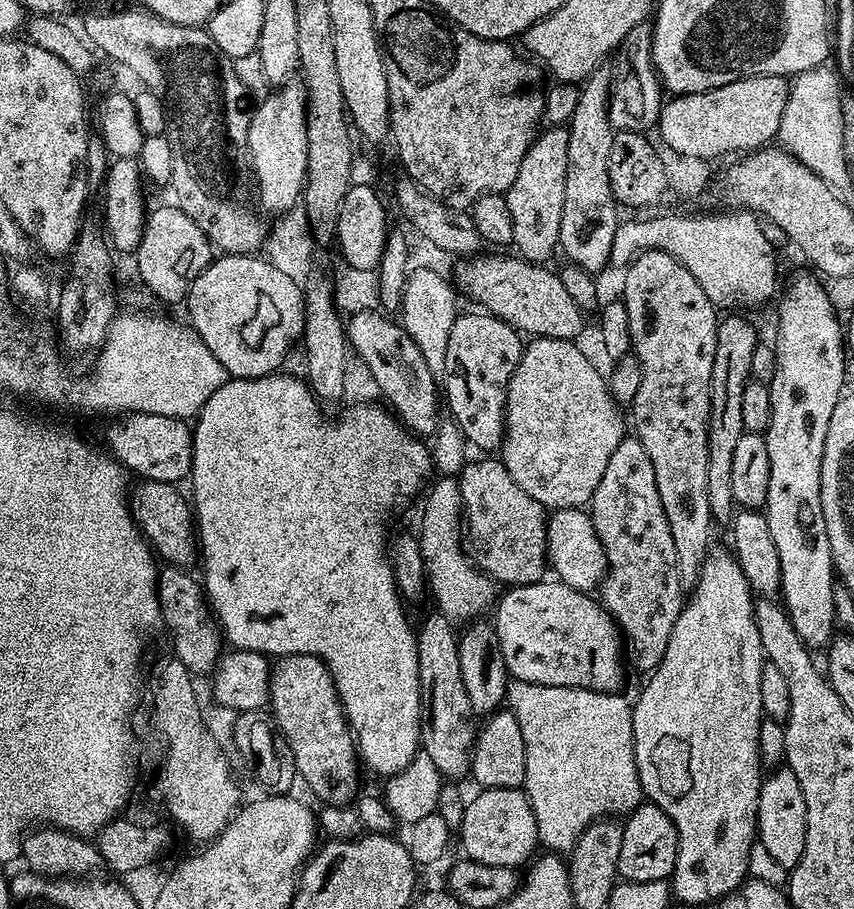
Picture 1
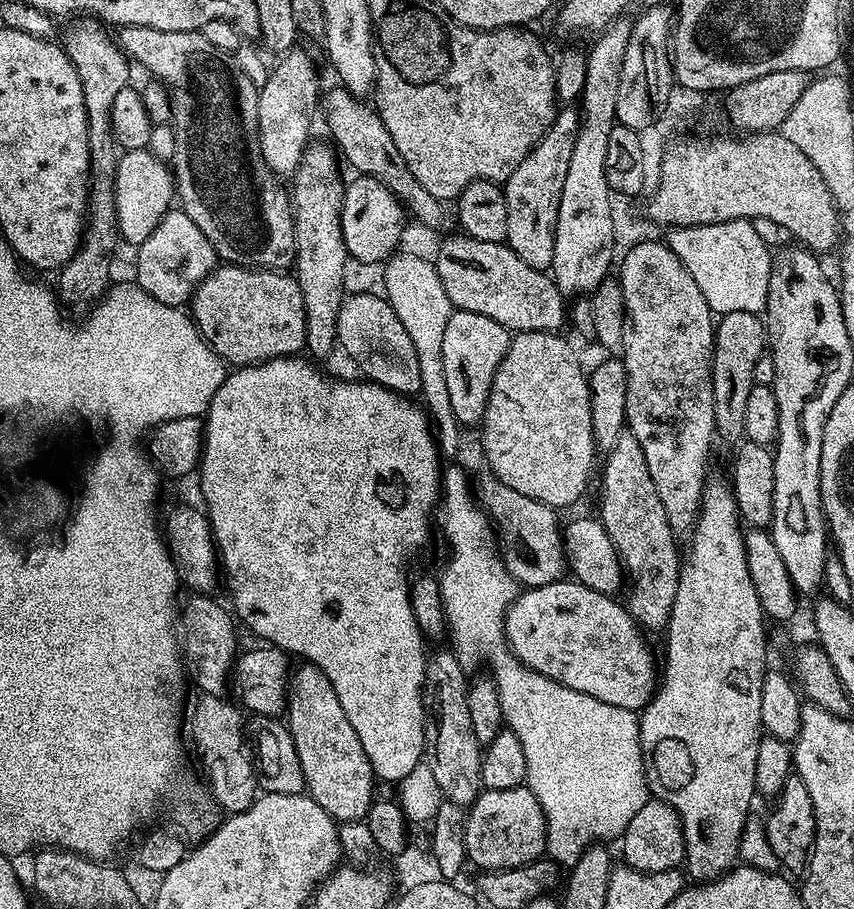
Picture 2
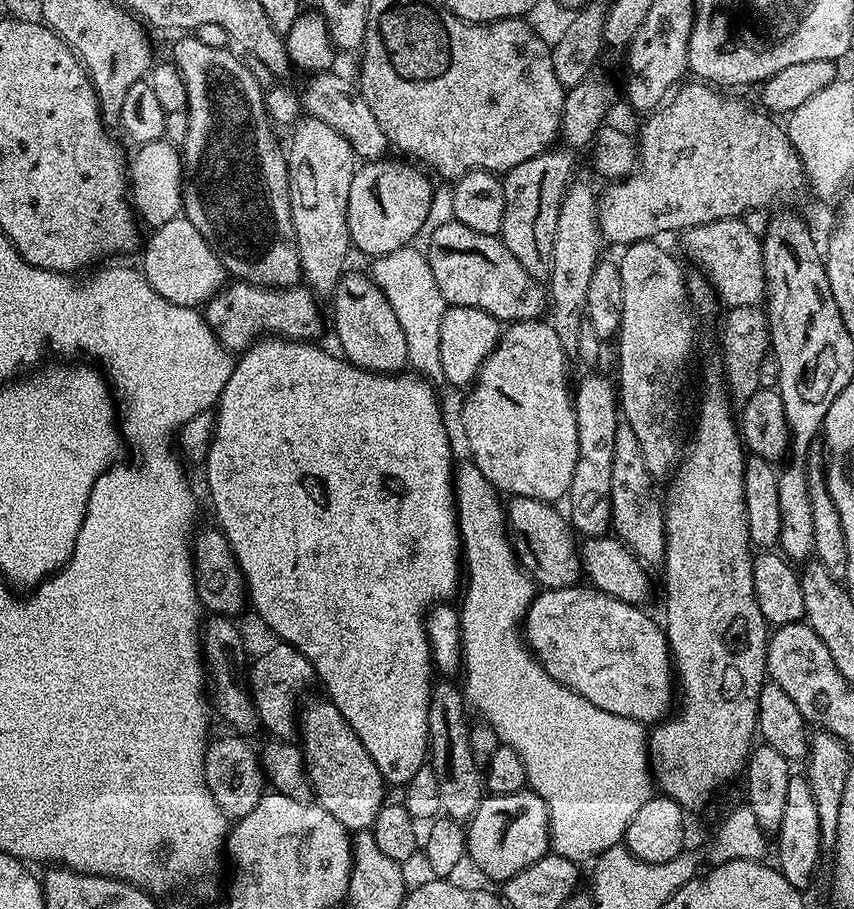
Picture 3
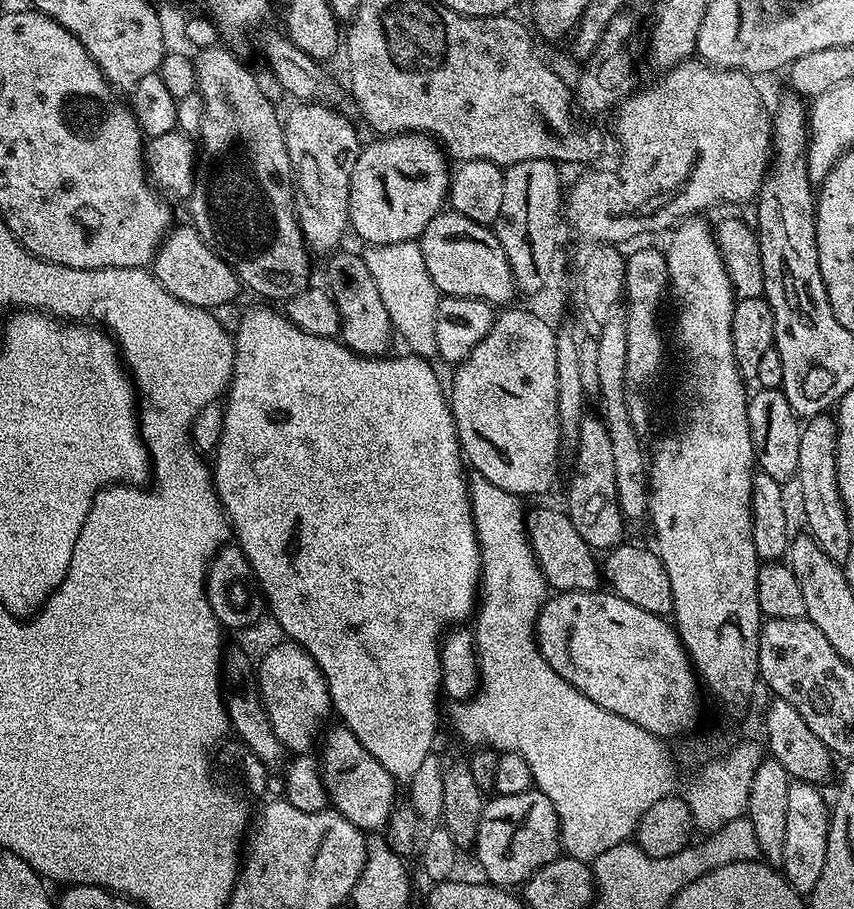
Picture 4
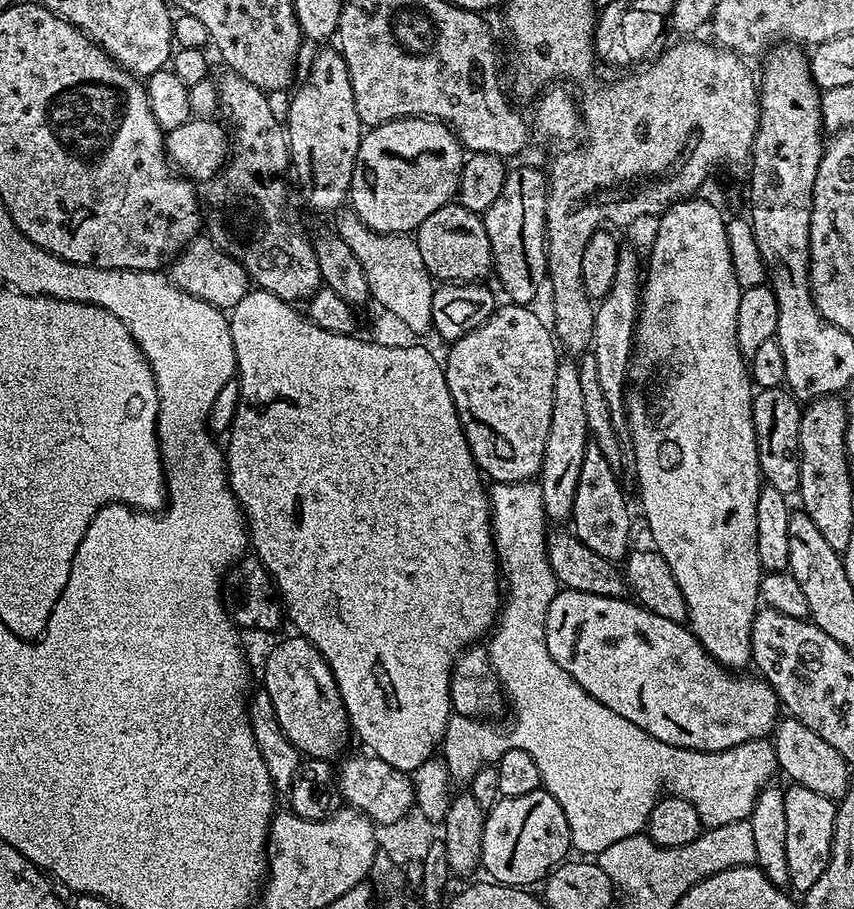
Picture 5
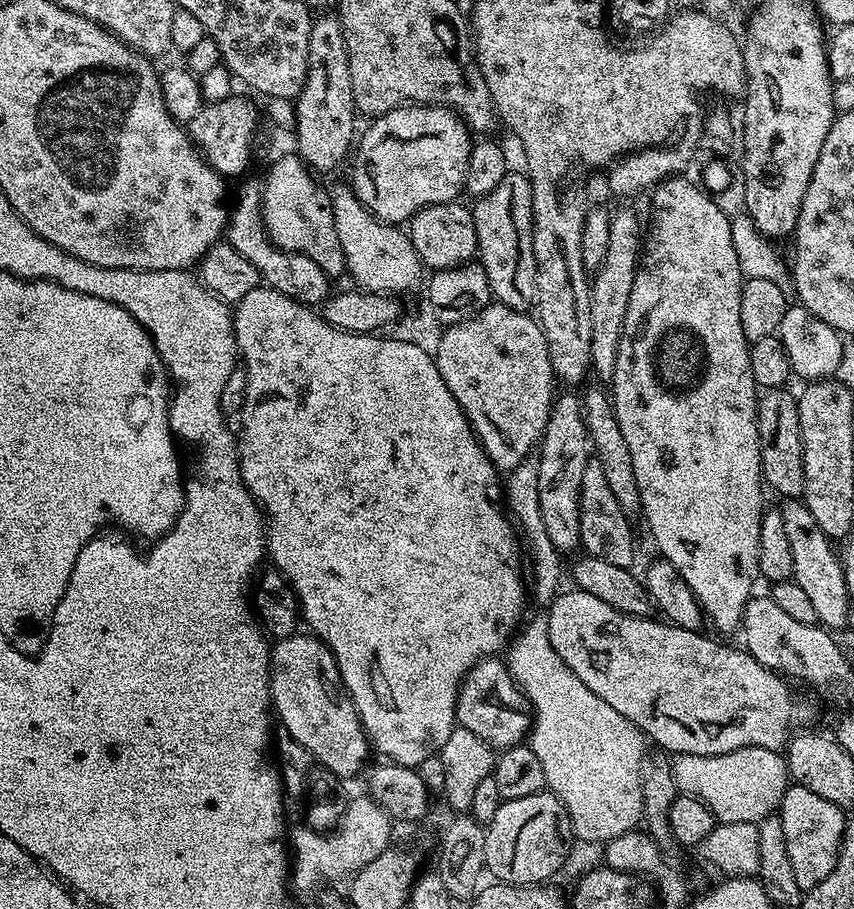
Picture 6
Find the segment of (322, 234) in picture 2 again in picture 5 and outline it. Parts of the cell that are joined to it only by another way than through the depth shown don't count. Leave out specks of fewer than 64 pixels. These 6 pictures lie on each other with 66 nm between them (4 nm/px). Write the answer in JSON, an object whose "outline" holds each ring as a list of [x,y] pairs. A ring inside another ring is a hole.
{"outline":[[[339,47],[321,48],[324,49],[313,58],[308,68],[308,77],[299,81],[300,89],[298,84],[288,101],[288,155],[294,176],[296,172],[300,179],[300,192],[305,202],[320,212],[335,213],[341,207],[339,204],[343,200],[345,203],[350,196],[362,125],[354,102],[354,90],[350,86],[346,58]]]}

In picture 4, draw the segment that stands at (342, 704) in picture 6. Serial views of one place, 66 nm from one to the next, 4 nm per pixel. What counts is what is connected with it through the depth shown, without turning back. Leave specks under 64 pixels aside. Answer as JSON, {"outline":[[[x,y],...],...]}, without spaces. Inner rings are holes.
{"outline":[[[291,642],[276,644],[258,660],[258,691],[274,734],[292,754],[308,754],[312,743],[321,739],[325,731],[324,719],[333,715],[330,690],[322,670],[302,647]]]}

